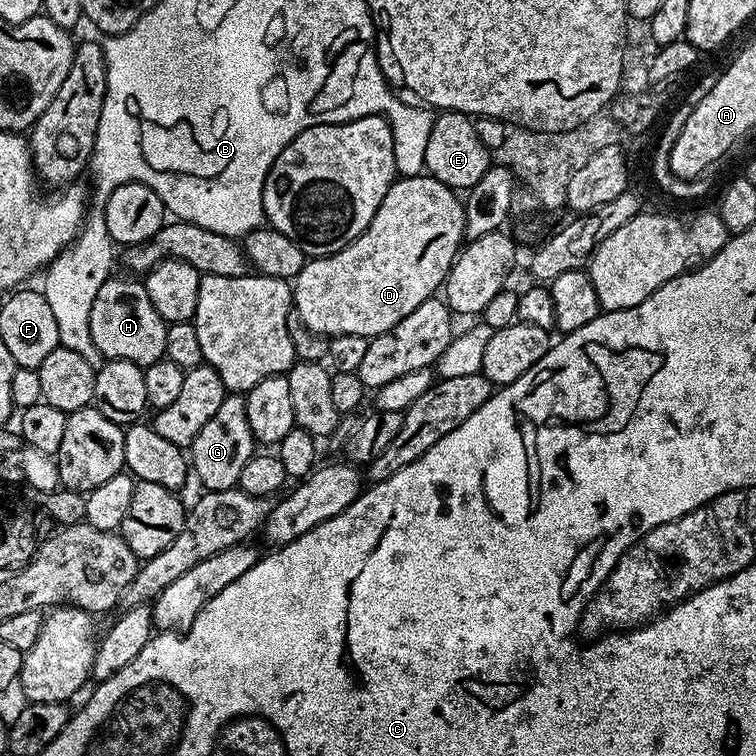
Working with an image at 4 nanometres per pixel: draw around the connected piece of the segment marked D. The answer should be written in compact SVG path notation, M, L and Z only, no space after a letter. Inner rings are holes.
M427 174L400 176L393 180L391 186L388 187L386 198L382 198L370 226L361 236L354 238L354 242L350 242L342 250L338 250L334 254L309 259L305 263L304 269L295 276L292 284L292 303L305 326L310 331L327 338L341 336L342 334L362 334L371 338L390 330L390 326L398 326L398 322L402 322L402 318L406 318L406 314L410 314L410 310L418 310L418 306L422 306L422 302L433 299L441 291L444 280L448 277L448 271L452 268L453 262L456 261L456 257L465 243L464 200L456 196L459 195L453 189L448 188L445 184L438 182Z

